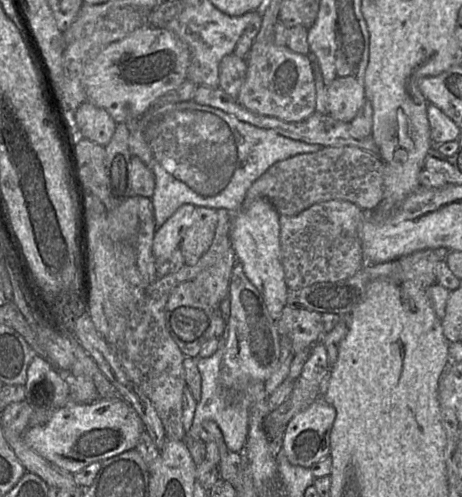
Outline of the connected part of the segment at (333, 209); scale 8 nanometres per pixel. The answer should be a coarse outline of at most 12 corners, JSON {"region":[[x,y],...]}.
{"region":[[346,200],[279,215],[289,290],[354,276],[372,210]]}

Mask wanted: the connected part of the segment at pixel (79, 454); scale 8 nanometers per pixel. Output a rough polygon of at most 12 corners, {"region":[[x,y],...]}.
{"region":[[120,398],[66,403],[26,444],[75,474],[135,449],[145,427]]}

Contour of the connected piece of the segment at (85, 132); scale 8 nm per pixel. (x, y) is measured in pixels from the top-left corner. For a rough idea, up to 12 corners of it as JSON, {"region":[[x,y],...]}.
{"region":[[88,101],[74,113],[77,133],[102,147],[116,122]]}

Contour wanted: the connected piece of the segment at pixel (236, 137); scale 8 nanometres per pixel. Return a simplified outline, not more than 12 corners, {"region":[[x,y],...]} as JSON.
{"region":[[194,101],[126,123],[155,232],[184,204],[243,206],[323,147]]}

